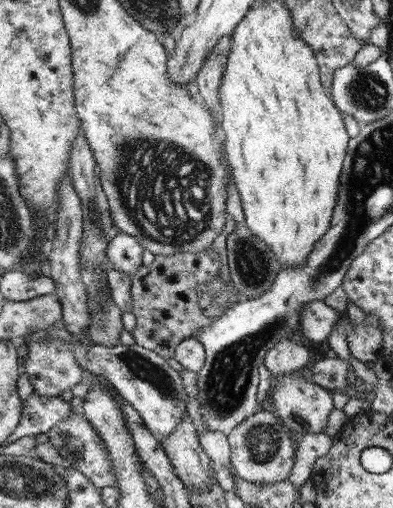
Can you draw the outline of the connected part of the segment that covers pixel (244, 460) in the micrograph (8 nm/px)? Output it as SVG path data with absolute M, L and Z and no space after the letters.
M258 410L228 434L227 440L231 452L231 466L238 477L257 484L289 480L295 463L296 442L292 432L272 410Z

